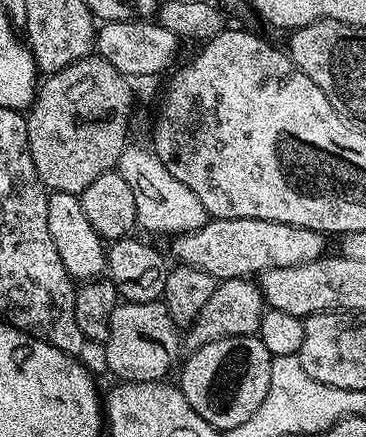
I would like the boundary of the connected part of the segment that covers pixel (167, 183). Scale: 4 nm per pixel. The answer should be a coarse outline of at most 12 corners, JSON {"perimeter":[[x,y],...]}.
{"perimeter":[[135,142],[116,168],[136,223],[167,238],[210,217],[151,147]]}

